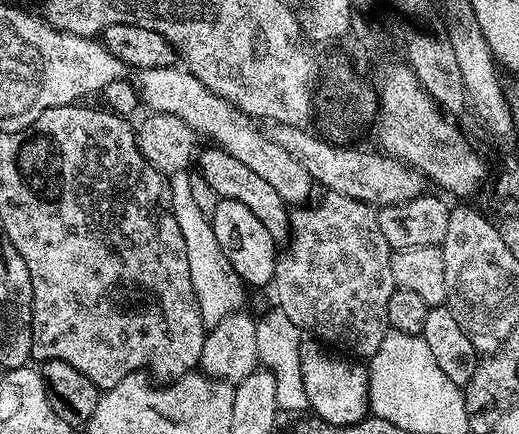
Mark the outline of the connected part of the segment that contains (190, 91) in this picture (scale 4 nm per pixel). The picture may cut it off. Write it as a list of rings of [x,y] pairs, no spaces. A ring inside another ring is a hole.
[[[180,66],[170,68],[146,68],[139,73],[138,91],[143,107],[149,113],[173,116],[183,124],[191,126],[201,137],[209,136],[213,145],[226,149],[238,162],[243,162],[249,170],[254,170],[289,206],[304,206],[309,203],[308,195],[314,189],[314,181],[306,172],[302,162],[289,151],[272,142],[267,131],[257,126],[242,110],[238,110],[226,98],[214,94],[193,72]]]

